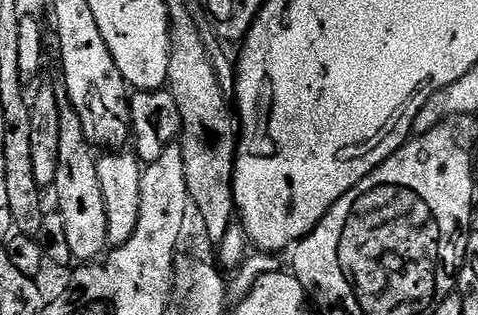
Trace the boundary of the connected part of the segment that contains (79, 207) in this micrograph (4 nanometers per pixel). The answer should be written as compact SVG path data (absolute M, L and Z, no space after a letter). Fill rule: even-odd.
M55 89L54 95L60 104L60 164L56 164L56 180L52 190L58 193L56 210L62 216L64 232L68 232L70 257L86 264L103 257L110 236L102 181L98 175L98 158L95 147L84 136L80 116L76 116L76 108L72 108L65 89Z

